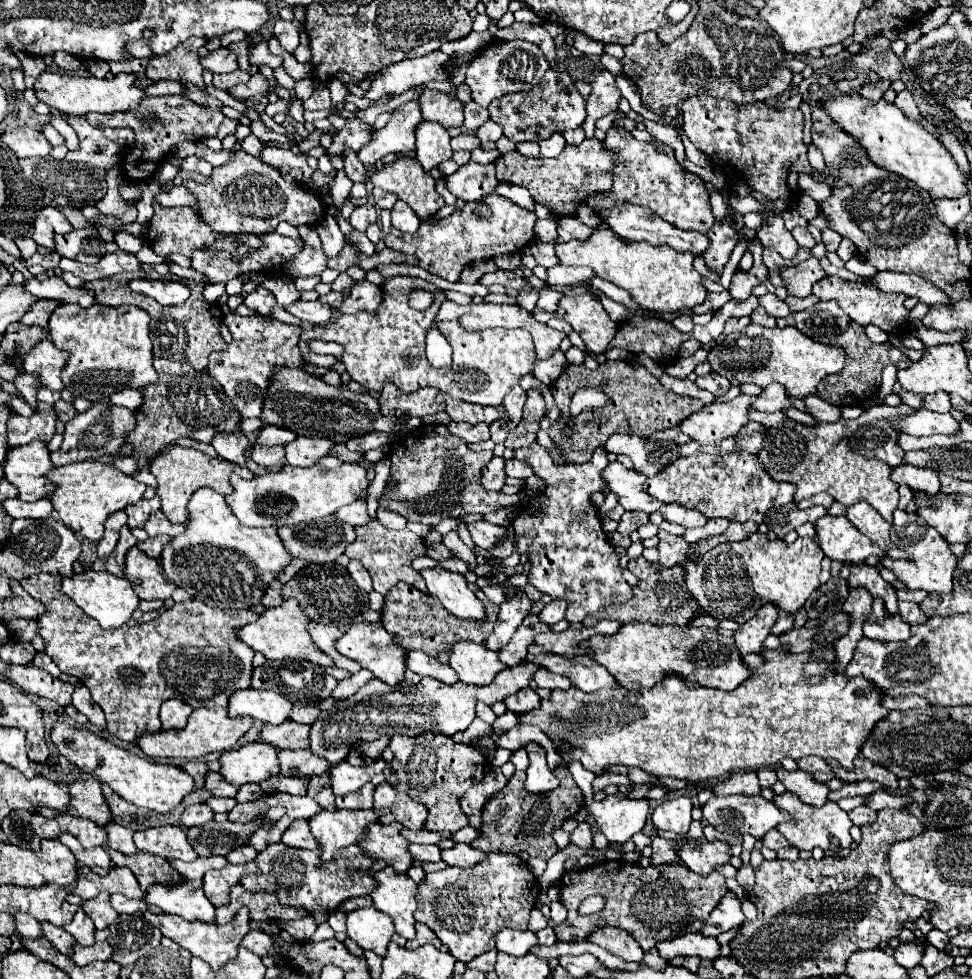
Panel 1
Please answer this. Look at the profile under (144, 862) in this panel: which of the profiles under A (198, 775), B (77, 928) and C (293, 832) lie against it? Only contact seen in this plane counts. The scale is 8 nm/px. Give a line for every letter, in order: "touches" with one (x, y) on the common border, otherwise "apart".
A: apart
B: apart
C: apart

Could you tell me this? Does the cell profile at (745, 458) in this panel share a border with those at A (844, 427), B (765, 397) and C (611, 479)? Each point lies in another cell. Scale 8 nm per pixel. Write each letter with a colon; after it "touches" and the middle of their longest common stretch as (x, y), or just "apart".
A: touches (775, 479)
B: apart
C: touches (649, 493)

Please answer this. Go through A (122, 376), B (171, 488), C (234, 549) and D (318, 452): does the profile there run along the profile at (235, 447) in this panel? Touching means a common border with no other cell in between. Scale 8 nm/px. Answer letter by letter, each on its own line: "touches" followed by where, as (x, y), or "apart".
A: apart
B: touches (231, 461)
C: apart
D: apart

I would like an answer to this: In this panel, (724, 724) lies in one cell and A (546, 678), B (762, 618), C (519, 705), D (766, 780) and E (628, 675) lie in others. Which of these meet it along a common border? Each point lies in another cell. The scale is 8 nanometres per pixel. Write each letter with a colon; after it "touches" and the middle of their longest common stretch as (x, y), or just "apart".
A: touches (561, 688)
B: touches (762, 659)
C: touches (531, 710)
D: touches (764, 768)
E: touches (687, 684)

